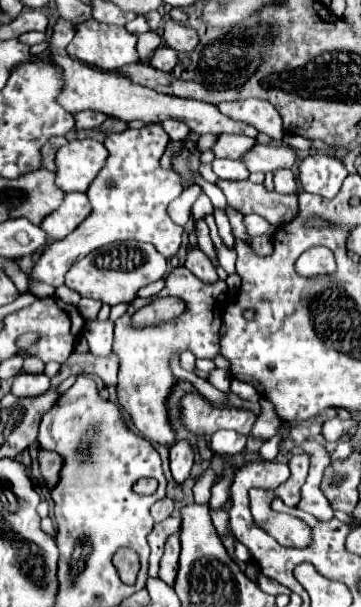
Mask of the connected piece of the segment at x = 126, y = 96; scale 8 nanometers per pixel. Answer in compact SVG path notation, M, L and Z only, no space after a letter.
M54 53L54 61L58 61L58 65L62 65L62 69L66 69L66 93L62 93L58 103L70 113L92 109L92 111L106 113L108 117L116 117L120 121L138 119L144 123L162 123L166 119L176 119L176 121L186 123L198 135L238 133L240 123L222 115L216 105L194 101L194 99L182 99L182 97L166 97L166 95L146 89L142 85L134 85L134 83L126 81L126 77L122 79L116 73L106 73L106 71L94 69L94 67L90 67L74 57L68 57L68 55Z

